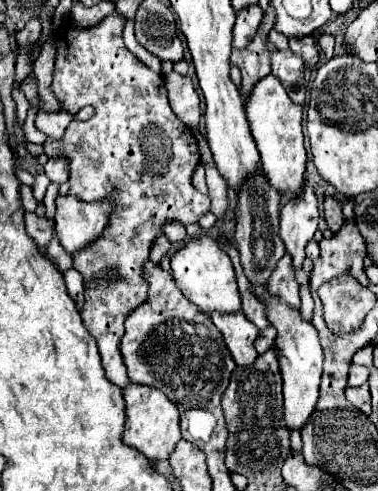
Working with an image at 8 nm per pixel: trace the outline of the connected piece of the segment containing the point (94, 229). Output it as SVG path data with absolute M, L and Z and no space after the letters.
M59 194L55 198L55 204L55 232L69 254L91 244L103 234L113 208L113 204L107 200L87 204L71 194Z

